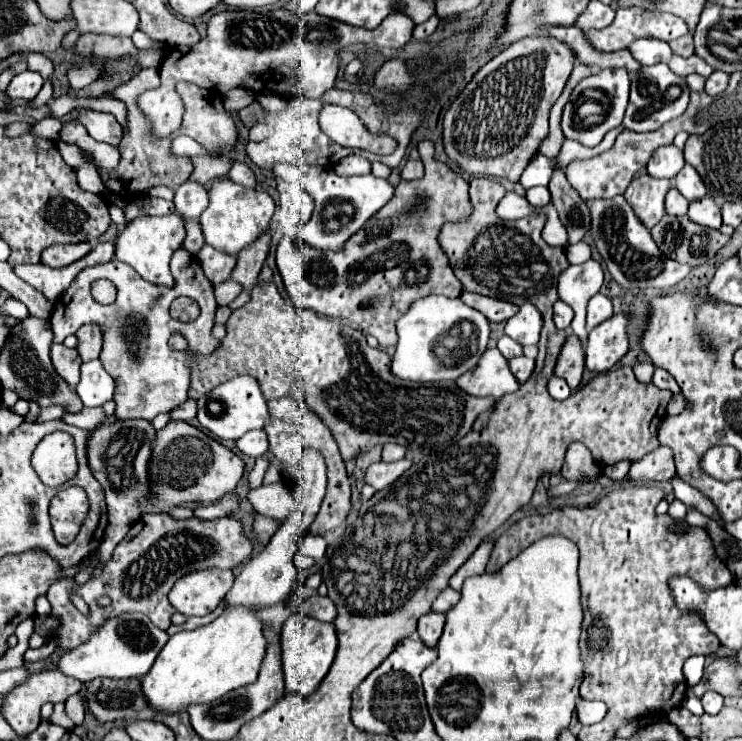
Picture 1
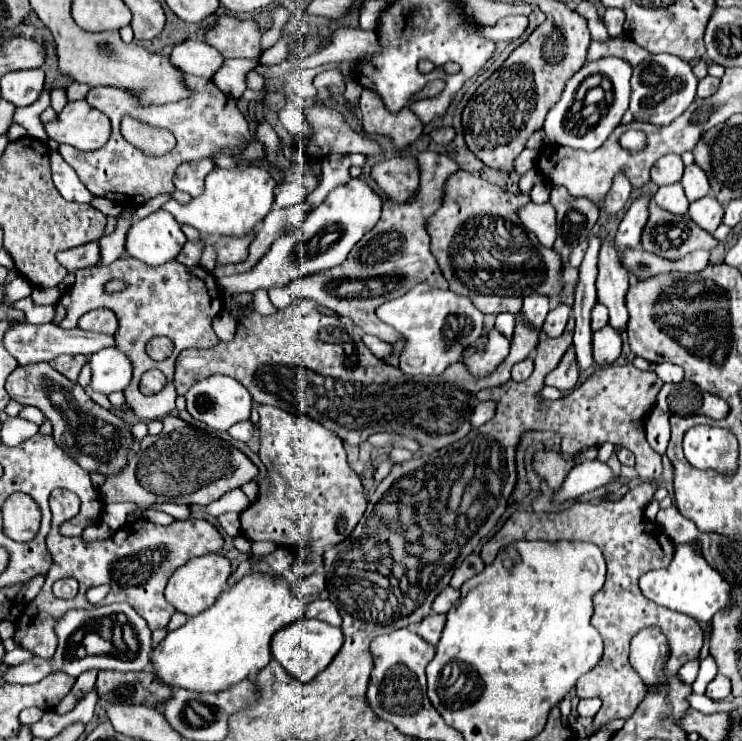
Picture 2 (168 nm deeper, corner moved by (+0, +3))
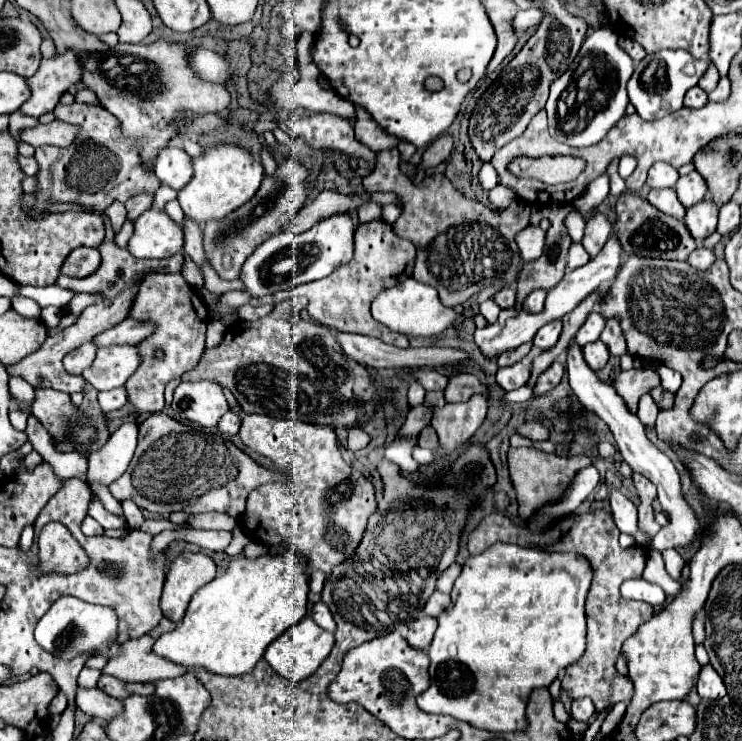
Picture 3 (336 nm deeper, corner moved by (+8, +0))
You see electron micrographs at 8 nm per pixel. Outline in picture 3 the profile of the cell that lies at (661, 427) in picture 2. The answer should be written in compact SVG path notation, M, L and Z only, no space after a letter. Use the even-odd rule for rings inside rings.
M649 393L643 395L641 401L639 401L637 417L639 417L639 419L641 419L649 429L653 429L653 427L655 427L655 421L657 421L657 413L659 413L659 409L657 409L657 405L653 403L651 395L649 395Z

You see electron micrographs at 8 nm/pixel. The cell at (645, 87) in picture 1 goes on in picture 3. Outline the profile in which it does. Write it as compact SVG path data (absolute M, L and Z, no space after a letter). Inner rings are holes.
M679 49L679 51L659 51L653 55L647 55L645 59L641 59L635 65L635 71L627 83L627 91L629 91L629 101L633 103L633 107L637 109L639 117L645 121L651 119L661 119L669 113L675 113L677 109L683 107L683 97L685 93L697 85L699 77L703 75L703 71L709 65L709 57L705 59L693 59L687 51Z

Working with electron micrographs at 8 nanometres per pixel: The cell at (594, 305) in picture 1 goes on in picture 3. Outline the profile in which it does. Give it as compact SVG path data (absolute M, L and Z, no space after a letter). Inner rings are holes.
M593 311L593 313L589 313L589 317L587 317L585 323L581 325L581 329L577 331L575 341L577 341L581 347L587 345L587 343L591 343L591 341L597 341L599 335L601 335L601 331L603 331L603 327L605 327L605 319L601 317L599 311Z

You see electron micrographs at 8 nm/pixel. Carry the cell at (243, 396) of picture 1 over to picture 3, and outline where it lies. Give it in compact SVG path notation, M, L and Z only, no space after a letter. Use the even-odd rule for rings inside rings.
M215 381L179 383L171 407L181 419L197 423L199 427L215 427L229 411L223 387Z

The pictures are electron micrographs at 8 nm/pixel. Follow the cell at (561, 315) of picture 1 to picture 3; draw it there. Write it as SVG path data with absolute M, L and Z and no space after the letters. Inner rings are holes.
M555 319L555 321L543 325L543 327L537 331L537 335L535 335L535 339L533 339L533 345L535 345L537 349L541 349L541 351L551 349L551 347L557 343L559 333L561 333L561 321Z

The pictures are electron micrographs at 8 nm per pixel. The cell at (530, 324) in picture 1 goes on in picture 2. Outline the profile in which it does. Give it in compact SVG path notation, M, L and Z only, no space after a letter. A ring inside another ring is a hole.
M531 294L523 300L523 310L521 316L525 316L525 320L537 328L541 328L541 324L545 322L545 316L549 314L549 298L541 296L541 294Z

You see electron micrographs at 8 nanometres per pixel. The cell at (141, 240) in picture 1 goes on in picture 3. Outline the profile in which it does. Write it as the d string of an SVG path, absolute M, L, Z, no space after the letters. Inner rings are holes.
M147 209L135 221L135 233L127 249L137 259L165 259L183 247L183 231L165 213Z

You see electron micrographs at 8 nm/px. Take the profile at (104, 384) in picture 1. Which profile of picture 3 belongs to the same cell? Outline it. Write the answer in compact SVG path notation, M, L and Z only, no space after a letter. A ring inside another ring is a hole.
M129 345L101 347L97 349L97 357L93 365L83 371L83 377L95 389L123 387L125 381L139 367L139 361L141 359L135 347L129 347Z

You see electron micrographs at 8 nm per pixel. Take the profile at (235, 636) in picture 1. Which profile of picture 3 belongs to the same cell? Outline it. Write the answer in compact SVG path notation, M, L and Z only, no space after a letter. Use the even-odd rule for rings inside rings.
M285 551L283 555L275 557L263 555L257 559L245 559L241 555L241 559L231 561L231 565L221 577L215 577L211 583L207 583L193 595L185 617L177 623L179 627L169 633L163 633L155 641L153 651L159 657L173 661L177 665L185 665L189 669L207 669L209 673L215 675L237 677L251 673L257 661L263 657L267 645L275 641L285 629L289 629L291 625L295 625L305 617L307 593L309 593L307 579L309 577L305 561L295 551Z

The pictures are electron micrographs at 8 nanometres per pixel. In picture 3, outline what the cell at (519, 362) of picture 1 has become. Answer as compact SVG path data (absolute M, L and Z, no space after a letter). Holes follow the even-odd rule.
M515 363L511 367L503 367L503 369L497 371L497 383L505 391L523 387L527 383L527 379L529 379L529 369L523 363Z

